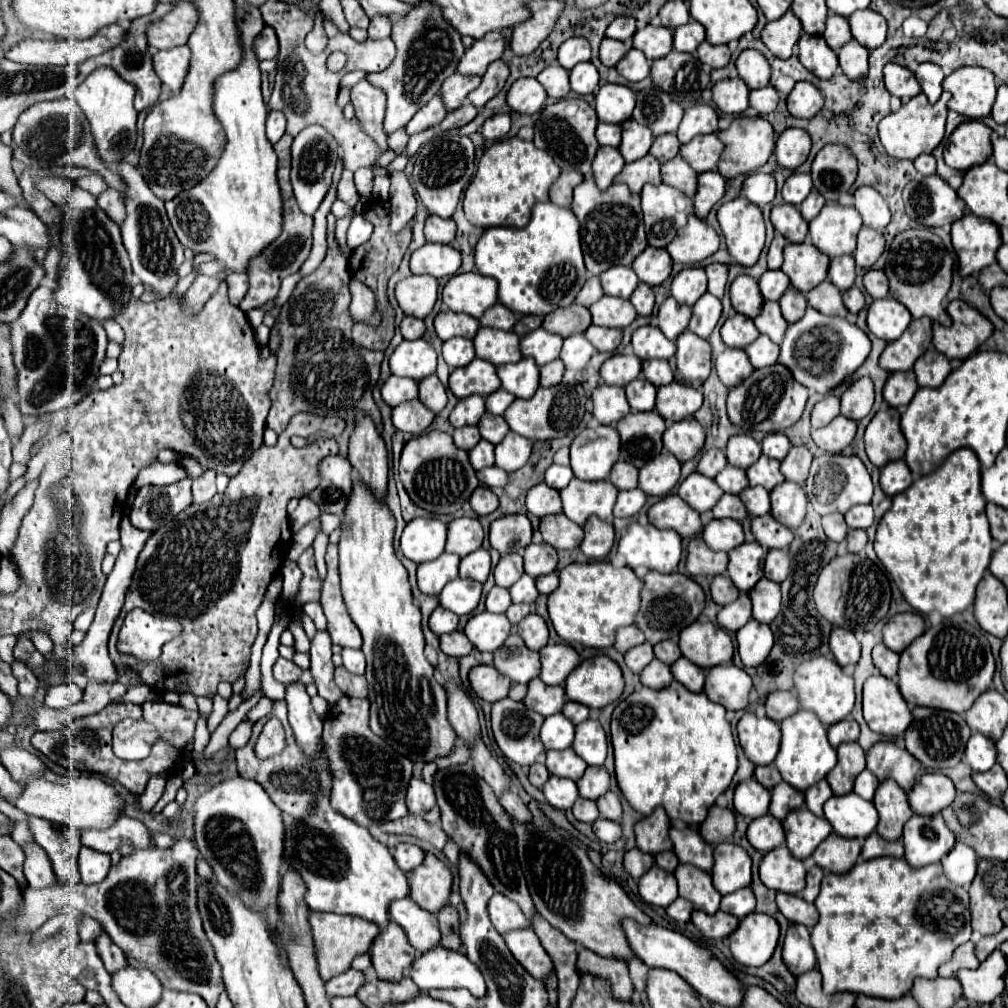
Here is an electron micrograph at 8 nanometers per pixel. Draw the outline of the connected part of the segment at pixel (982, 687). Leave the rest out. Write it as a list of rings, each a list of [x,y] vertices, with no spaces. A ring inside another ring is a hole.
[[[943,620],[901,652],[899,690],[911,708],[927,706],[961,714],[967,712],[979,694],[989,688],[993,674],[995,660],[985,632],[967,622]]]

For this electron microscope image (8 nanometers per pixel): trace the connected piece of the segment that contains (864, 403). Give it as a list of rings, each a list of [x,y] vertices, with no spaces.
[[[871,378],[855,380],[841,396],[841,414],[851,420],[861,420],[873,406],[873,382]]]

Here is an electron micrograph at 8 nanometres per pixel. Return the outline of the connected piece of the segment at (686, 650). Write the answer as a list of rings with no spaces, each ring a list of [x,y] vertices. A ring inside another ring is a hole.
[[[693,622],[693,626],[681,630],[679,648],[685,658],[701,668],[713,668],[731,662],[733,642],[729,634],[711,622]]]

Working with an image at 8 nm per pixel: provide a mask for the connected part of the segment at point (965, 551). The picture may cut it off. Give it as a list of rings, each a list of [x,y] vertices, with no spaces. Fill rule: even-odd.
[[[961,448],[961,450],[955,450],[949,458],[945,458],[945,462],[933,472],[933,474],[927,474],[927,476],[921,476],[917,482],[913,482],[913,486],[909,486],[909,490],[893,496],[893,506],[887,510],[887,514],[881,518],[879,526],[877,526],[877,536],[875,536],[875,552],[879,556],[879,560],[883,562],[883,566],[887,568],[887,572],[891,574],[891,578],[895,580],[897,588],[901,590],[901,594],[905,596],[905,600],[921,614],[929,614],[933,610],[941,612],[941,616],[949,618],[957,612],[965,612],[973,600],[975,600],[975,586],[979,584],[979,580],[983,578],[987,566],[989,566],[989,558],[993,554],[993,538],[989,534],[989,524],[987,524],[987,518],[985,518],[985,498],[981,494],[981,488],[979,488],[979,482],[981,482],[981,464],[977,462],[977,454],[973,454],[973,450],[969,448]]]

